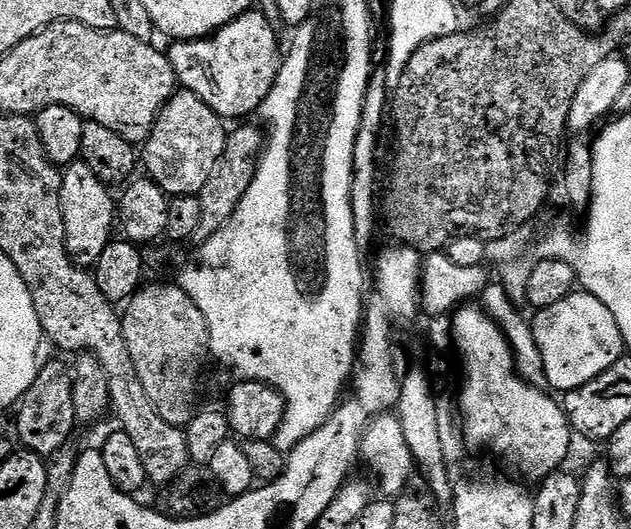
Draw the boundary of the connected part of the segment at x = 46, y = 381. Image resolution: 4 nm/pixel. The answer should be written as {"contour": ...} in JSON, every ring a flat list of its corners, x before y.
{"contour":[[57,361,45,363,40,368,17,409,17,433,22,441,20,444,26,450,47,459,70,442,69,437,77,425,73,409,73,383,71,377,63,374,63,367]]}

